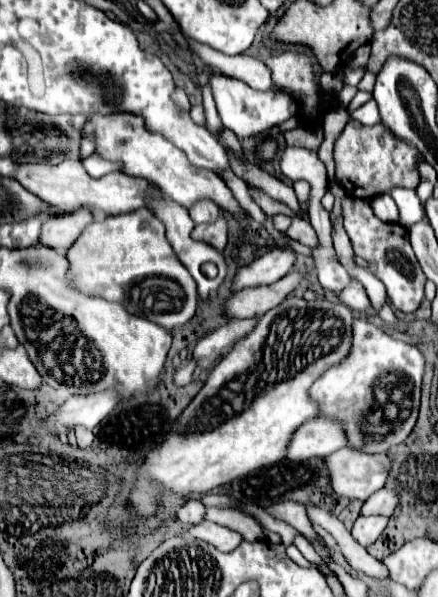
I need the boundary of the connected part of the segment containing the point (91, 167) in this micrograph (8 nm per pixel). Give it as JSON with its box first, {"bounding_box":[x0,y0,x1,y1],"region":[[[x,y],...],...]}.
{"bounding_box":[83,156,121,178],"region":[[[89,156],[89,158],[85,158],[83,160],[83,166],[85,166],[85,170],[93,176],[93,178],[101,178],[103,174],[109,174],[109,172],[115,172],[115,170],[119,170],[121,166],[119,164],[115,164],[115,162],[107,162],[107,160],[101,160],[99,156]]]}

